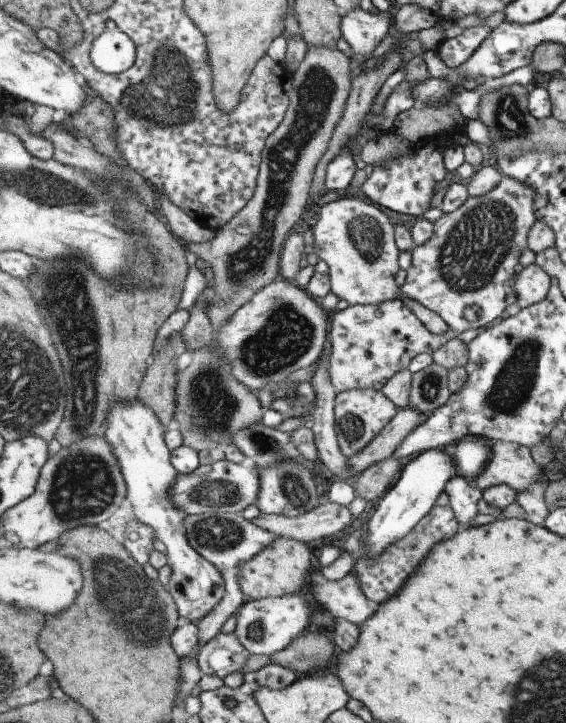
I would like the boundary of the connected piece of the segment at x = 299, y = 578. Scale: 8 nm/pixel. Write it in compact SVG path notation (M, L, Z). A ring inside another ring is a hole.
M289 537L275 538L271 546L257 554L253 560L241 566L241 590L247 600L264 599L267 597L282 597L293 594L309 582L315 564L313 554L304 541Z

